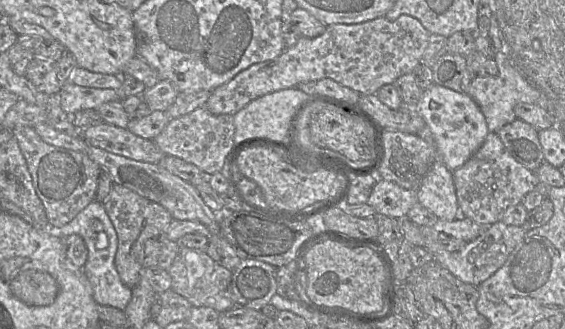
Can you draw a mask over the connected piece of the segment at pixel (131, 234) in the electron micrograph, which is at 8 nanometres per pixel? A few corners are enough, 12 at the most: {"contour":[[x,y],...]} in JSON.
{"contour":[[117,184],[102,204],[117,234],[114,258],[132,289],[144,243],[173,218],[163,206]]}

